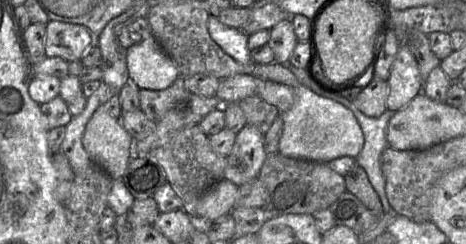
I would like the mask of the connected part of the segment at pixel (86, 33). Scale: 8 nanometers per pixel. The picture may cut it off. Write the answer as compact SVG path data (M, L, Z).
M49 21L45 28L46 57L57 57L67 62L80 60L93 45L93 33L83 25Z

